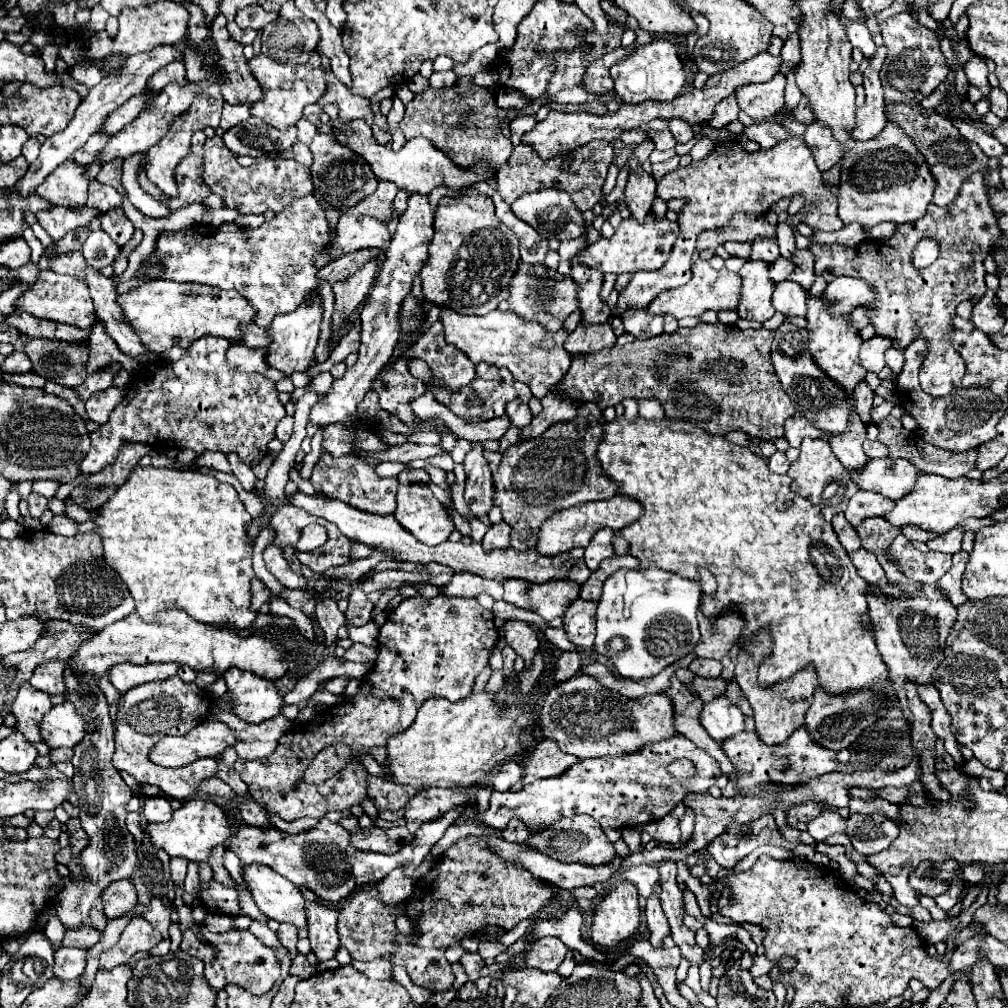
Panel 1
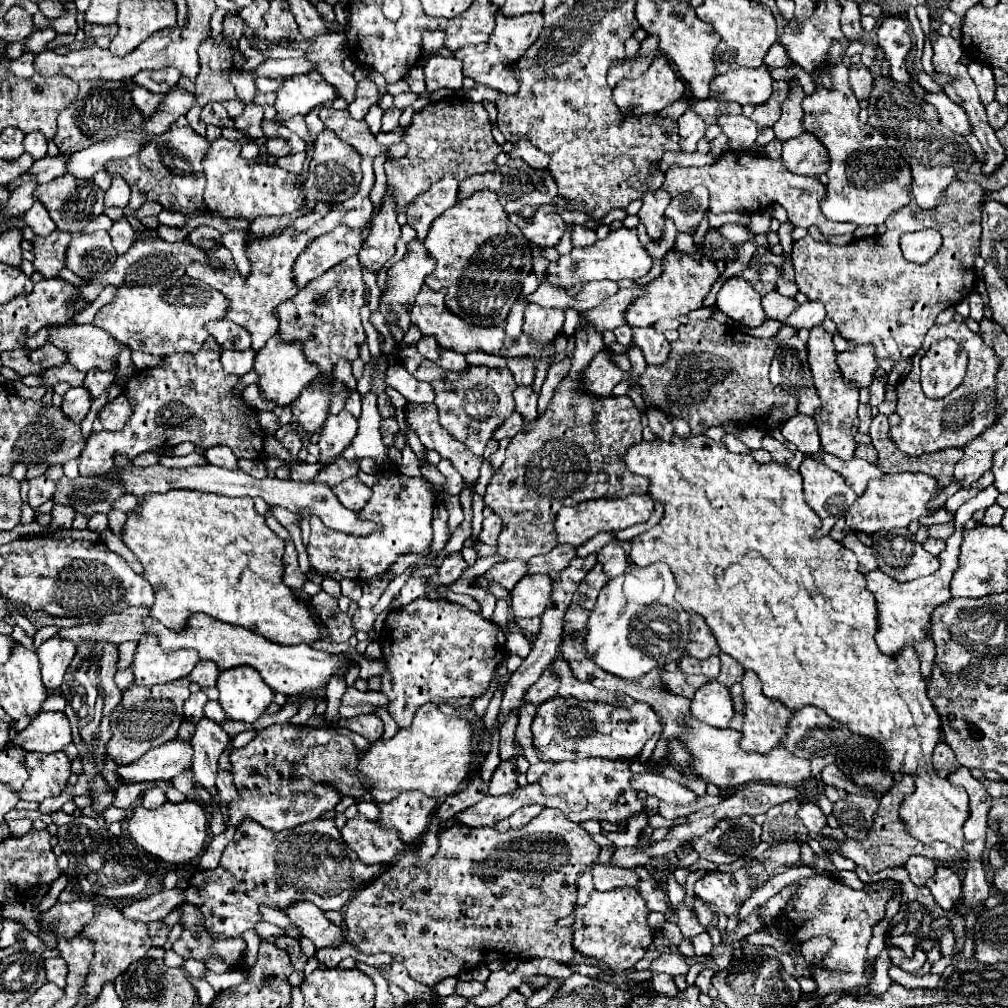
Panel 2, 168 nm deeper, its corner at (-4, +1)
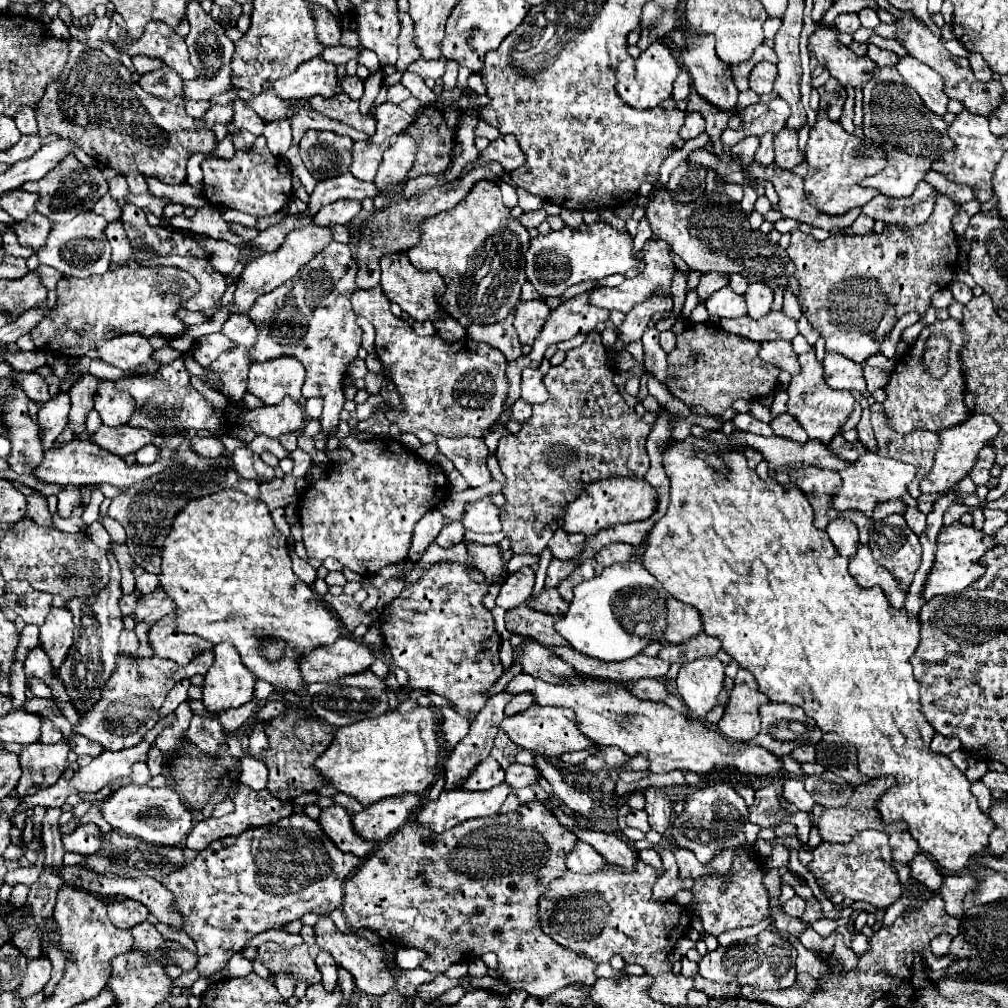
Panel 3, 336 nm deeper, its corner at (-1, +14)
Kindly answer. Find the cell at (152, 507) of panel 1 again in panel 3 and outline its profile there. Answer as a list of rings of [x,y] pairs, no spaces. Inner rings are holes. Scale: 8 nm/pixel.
[[[219,490],[217,494],[193,498],[173,516],[173,524],[161,548],[159,586],[175,602],[175,622],[181,632],[197,634],[213,644],[231,642],[241,654],[243,664],[249,666],[257,678],[271,682],[277,690],[299,692],[305,688],[297,670],[297,658],[315,646],[333,644],[341,636],[339,620],[327,604],[321,604],[313,588],[301,582],[291,570],[287,538],[275,528],[265,502],[247,500],[247,494],[239,490]],[[261,636],[275,636],[287,642],[283,660],[267,664],[267,660],[259,656],[257,646]]]

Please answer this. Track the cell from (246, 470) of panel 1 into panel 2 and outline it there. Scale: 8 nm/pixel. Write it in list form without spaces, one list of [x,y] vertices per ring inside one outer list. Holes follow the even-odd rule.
[[[210,447],[204,451],[204,457],[210,465],[218,465],[224,469],[238,469],[238,459],[234,457],[228,447]]]

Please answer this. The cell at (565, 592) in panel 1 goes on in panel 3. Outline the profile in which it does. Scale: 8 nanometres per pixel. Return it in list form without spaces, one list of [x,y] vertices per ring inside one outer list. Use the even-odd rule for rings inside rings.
[[[529,566],[509,574],[507,580],[501,586],[501,592],[499,592],[497,600],[495,600],[497,606],[501,606],[505,610],[521,606],[531,596],[533,584],[535,584],[535,572]]]

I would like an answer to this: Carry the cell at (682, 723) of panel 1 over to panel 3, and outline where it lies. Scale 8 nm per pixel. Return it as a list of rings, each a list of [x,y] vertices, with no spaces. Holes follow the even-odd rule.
[[[525,604],[505,612],[505,624],[507,624],[509,632],[521,634],[521,636],[531,636],[533,640],[541,642],[547,648],[557,648],[557,646],[569,648],[569,642],[565,638],[561,638],[561,634],[557,634],[557,630],[555,630],[557,620],[561,620],[561,616],[531,610]]]

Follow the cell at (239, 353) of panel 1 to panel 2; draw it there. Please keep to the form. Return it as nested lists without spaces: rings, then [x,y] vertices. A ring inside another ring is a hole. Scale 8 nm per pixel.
[[[224,349],[220,355],[220,363],[222,363],[224,371],[228,371],[230,375],[244,375],[244,373],[252,371],[252,367],[254,367],[254,351],[252,349],[246,349],[246,351]]]

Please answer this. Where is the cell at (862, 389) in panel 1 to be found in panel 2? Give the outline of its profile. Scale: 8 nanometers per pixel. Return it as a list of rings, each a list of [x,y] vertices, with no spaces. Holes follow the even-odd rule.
[[[860,405],[858,407],[858,431],[862,433],[868,433],[868,427],[870,427],[870,421],[872,421],[872,413],[870,413],[870,405]]]

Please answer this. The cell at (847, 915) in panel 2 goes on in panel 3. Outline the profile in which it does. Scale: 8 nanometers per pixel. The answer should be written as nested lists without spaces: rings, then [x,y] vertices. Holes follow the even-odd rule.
[[[867,830],[857,834],[857,838],[849,842],[849,846],[833,846],[823,842],[815,848],[815,856],[823,856],[823,860],[815,858],[809,870],[815,874],[815,880],[825,898],[833,894],[843,894],[845,898],[851,900],[867,900],[871,902],[871,906],[891,906],[901,894],[899,874],[893,868],[895,860],[887,834]],[[875,894],[877,894],[877,902],[875,902]]]

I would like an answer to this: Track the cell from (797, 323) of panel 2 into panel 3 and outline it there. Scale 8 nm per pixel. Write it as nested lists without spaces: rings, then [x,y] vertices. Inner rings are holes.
[[[773,310],[765,318],[759,318],[759,320],[753,320],[749,316],[741,316],[735,320],[721,318],[719,326],[723,330],[729,330],[733,334],[741,334],[745,338],[759,340],[759,342],[779,340],[779,338],[793,340],[799,332],[797,322],[793,318],[789,318],[783,310]]]

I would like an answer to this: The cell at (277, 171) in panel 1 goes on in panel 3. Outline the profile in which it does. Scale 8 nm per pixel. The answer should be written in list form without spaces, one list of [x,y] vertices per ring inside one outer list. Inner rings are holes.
[[[247,148],[247,150],[237,150],[233,158],[225,160],[225,158],[217,158],[217,156],[209,156],[201,162],[203,168],[203,194],[211,204],[217,206],[225,206],[225,208],[235,208],[253,216],[271,216],[275,212],[279,212],[291,198],[291,170],[285,158],[271,154],[269,148],[257,150],[257,148]]]

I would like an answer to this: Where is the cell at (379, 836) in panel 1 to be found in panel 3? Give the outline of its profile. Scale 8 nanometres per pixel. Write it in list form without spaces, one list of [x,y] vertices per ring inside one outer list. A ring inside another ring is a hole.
[[[329,806],[323,810],[323,814],[319,816],[321,828],[329,834],[329,838],[333,838],[333,842],[351,854],[359,854],[359,858],[365,858],[367,854],[373,852],[375,842],[361,838],[355,828],[353,828],[353,820],[351,814],[341,808],[341,806]]]

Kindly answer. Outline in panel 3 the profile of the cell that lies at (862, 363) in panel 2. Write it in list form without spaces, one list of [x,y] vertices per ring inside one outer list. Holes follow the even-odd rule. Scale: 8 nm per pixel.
[[[829,352],[823,360],[825,380],[837,390],[865,390],[863,366],[839,352]]]

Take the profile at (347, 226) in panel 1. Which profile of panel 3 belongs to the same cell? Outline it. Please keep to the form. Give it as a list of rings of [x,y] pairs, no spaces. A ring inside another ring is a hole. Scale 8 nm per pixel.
[[[309,224],[309,226],[301,228],[301,230],[289,232],[287,238],[285,238],[285,242],[283,242],[283,246],[277,252],[271,252],[271,254],[265,254],[261,258],[255,258],[251,264],[245,266],[245,270],[241,272],[237,290],[235,290],[235,306],[233,306],[231,312],[251,308],[253,302],[261,294],[267,294],[267,292],[275,290],[277,286],[281,286],[281,282],[287,282],[289,278],[293,278],[301,270],[301,266],[305,266],[307,262],[311,262],[331,240],[333,240],[333,230],[329,226]]]

